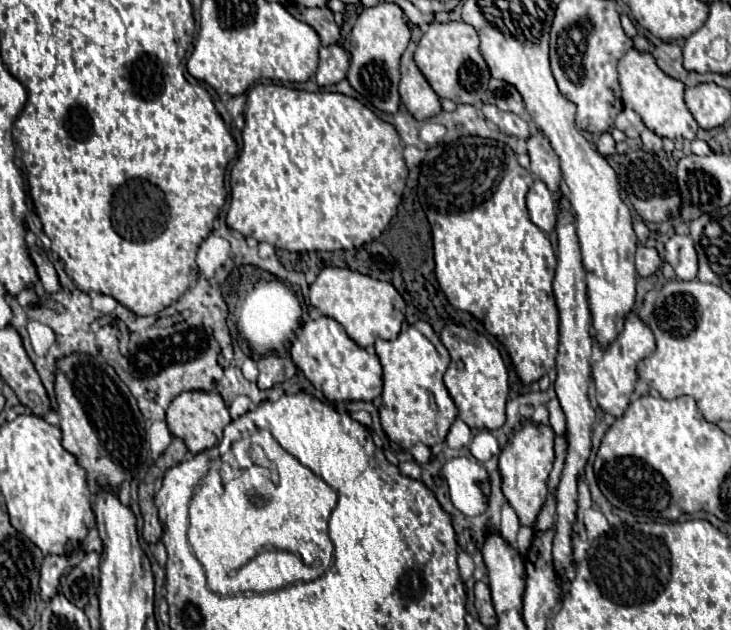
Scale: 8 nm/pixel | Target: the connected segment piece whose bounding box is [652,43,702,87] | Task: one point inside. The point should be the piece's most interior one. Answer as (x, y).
(668, 56)

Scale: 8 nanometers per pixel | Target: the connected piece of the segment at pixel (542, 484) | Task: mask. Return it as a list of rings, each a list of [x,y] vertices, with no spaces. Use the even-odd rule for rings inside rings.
[[[522,421],[520,429],[506,441],[500,453],[500,473],[502,473],[502,491],[508,503],[520,517],[520,523],[532,527],[548,495],[548,475],[554,463],[554,431],[550,425]]]

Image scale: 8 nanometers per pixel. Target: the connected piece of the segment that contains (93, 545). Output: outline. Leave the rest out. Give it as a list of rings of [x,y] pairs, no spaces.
[[[92,529],[92,531],[86,535],[86,539],[84,539],[82,547],[84,547],[84,551],[86,551],[86,553],[92,553],[92,551],[102,553],[102,541],[100,541],[100,537],[98,537],[98,531],[96,531],[96,529]]]

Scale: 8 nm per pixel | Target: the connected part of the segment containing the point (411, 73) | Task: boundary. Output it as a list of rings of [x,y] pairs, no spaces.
[[[410,41],[400,59],[400,97],[406,109],[414,115],[414,119],[422,121],[440,113],[442,107],[436,91],[430,87],[430,83],[414,63],[414,49],[416,43]]]

